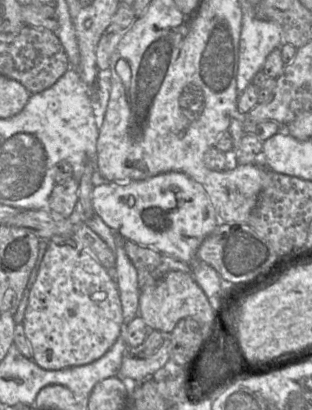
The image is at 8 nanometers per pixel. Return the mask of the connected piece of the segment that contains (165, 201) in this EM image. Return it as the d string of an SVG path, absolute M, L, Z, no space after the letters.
M170 171L129 183L103 182L92 191L95 212L122 240L175 257L192 265L203 240L220 219L203 186L183 172Z

